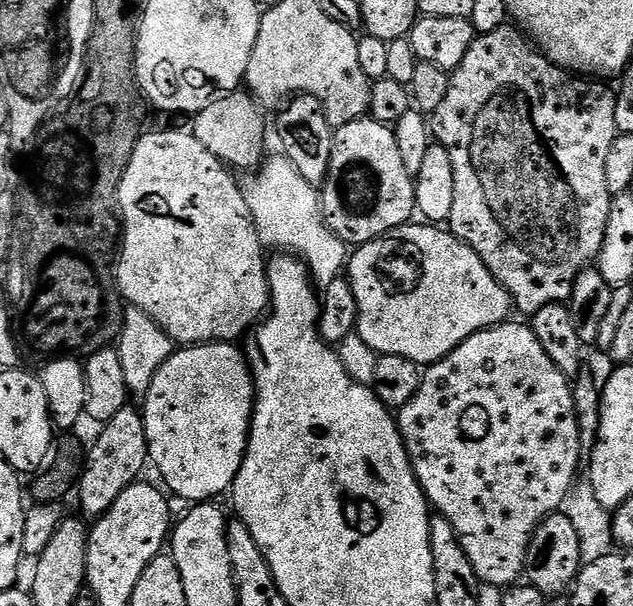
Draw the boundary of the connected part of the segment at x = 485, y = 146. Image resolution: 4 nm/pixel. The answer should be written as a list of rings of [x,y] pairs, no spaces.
[[[511,24],[488,34],[478,35],[469,52],[465,52],[465,60],[461,60],[457,69],[450,71],[449,77],[449,92],[445,100],[441,100],[441,108],[437,108],[433,115],[433,138],[438,145],[447,149],[449,160],[453,160],[453,214],[449,223],[451,233],[465,244],[469,244],[469,248],[473,248],[477,256],[481,256],[485,268],[489,268],[489,272],[493,272],[495,279],[507,289],[518,313],[520,310],[521,313],[527,314],[526,316],[534,316],[538,310],[549,304],[566,303],[571,297],[577,276],[598,259],[606,238],[606,225],[609,224],[613,195],[609,192],[609,184],[605,184],[605,159],[609,156],[609,148],[613,148],[617,137],[616,91],[610,90],[607,87],[610,85],[602,81],[573,74],[553,64],[539,53],[522,29]]]

